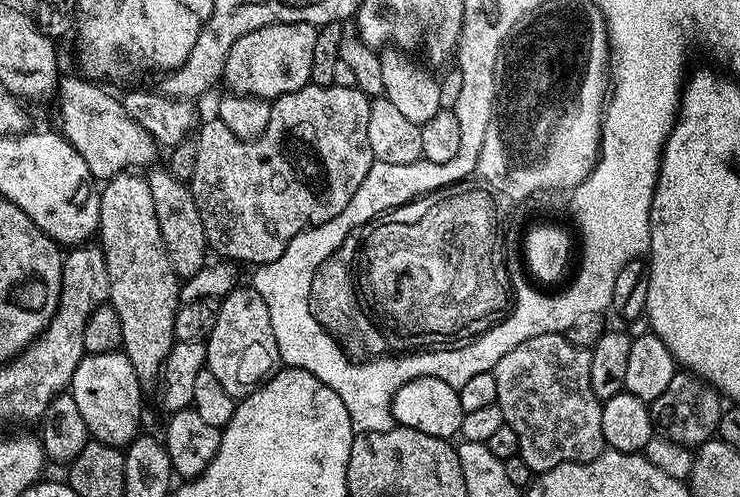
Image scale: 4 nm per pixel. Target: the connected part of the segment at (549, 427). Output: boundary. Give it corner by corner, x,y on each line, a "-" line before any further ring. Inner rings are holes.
543,332
534,338
526,338
510,354
502,354
491,373
498,382
496,404
502,410
504,422
518,434
520,457
530,466
533,474
550,470
559,464
585,464
598,458
605,451
602,434
601,401
590,386
591,351
587,347
571,344
564,334

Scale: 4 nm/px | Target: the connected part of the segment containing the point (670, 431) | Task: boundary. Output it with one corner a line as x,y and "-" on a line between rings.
677,370
674,378
670,378
670,386
666,386
666,390
662,390
662,394
658,394
658,398
654,398
650,402
652,427
655,435
664,437
665,440
669,440
672,443
682,444
689,450
695,449
717,435
722,415
720,403
722,403
722,397
712,385
707,384
705,380
692,375
687,370

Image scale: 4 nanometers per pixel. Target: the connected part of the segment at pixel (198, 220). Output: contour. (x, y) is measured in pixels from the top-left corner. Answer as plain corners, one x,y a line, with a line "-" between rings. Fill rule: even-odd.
156,166
149,172
152,173
147,173
146,179
150,186
150,195
154,198
154,214
158,214
158,230
162,230
162,242
177,277
189,278
204,268
204,255
209,255
210,252
206,230
202,226
202,214
198,214
191,187
172,176
167,167

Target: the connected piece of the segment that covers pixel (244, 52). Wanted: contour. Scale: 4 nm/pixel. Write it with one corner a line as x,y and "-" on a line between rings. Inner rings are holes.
267,24
234,42
226,58
223,83
229,84
233,93
241,96
259,96
269,102
282,94
306,87
312,79
310,66
314,62
314,38
317,25
314,24

